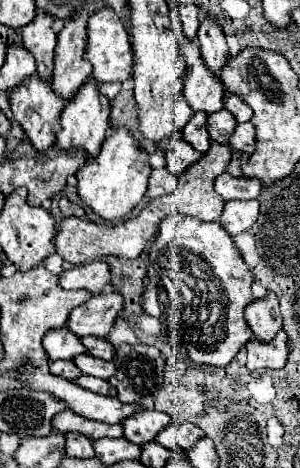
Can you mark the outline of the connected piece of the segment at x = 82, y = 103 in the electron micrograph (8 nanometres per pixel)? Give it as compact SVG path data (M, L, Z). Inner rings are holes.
M90 78L82 86L82 92L78 92L78 96L74 96L74 100L70 100L70 104L64 106L64 110L60 114L62 130L58 134L56 146L62 150L66 150L70 146L84 148L90 154L90 158L94 158L94 154L98 154L98 148L102 146L102 142L106 138L108 118L110 118L110 100L104 94L100 94L98 82L94 78Z

